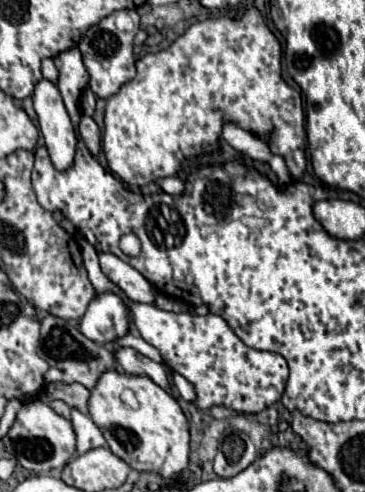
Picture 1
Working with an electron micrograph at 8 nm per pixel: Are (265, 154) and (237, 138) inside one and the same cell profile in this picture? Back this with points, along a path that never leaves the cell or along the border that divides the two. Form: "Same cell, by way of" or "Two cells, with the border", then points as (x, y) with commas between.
Same cell, by way of (253, 145)

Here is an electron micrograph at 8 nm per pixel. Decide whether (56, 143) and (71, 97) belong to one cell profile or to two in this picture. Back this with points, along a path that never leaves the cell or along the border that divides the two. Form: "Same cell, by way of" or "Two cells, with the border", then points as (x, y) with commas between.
Two cells, with the border (57, 84), (63, 98), (63, 103), (67, 108), (69, 117), (72, 119), (72, 124), (77, 130)

